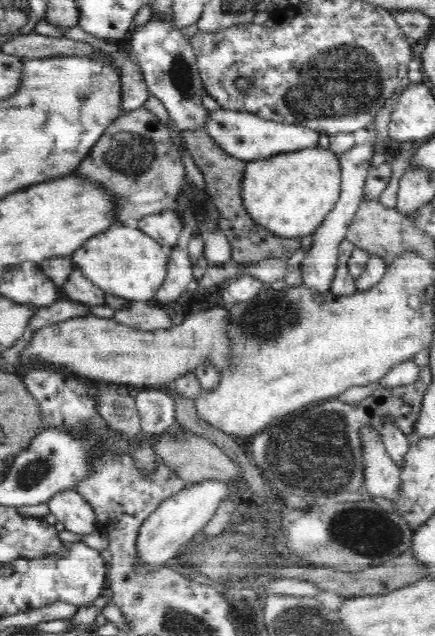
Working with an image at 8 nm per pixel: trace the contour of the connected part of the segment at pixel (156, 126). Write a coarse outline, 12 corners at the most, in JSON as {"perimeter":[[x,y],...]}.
{"perimeter":[[121,114],[81,171],[113,187],[121,224],[173,208],[187,187],[169,128]]}

